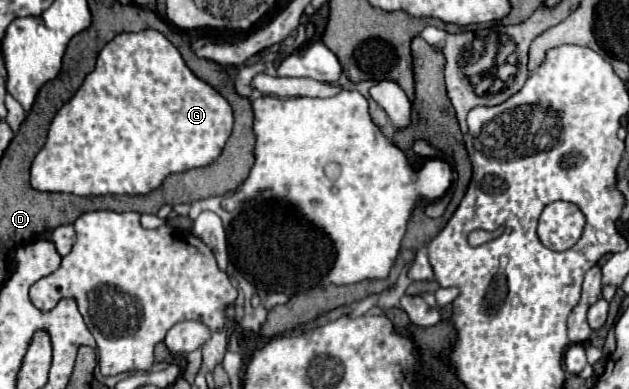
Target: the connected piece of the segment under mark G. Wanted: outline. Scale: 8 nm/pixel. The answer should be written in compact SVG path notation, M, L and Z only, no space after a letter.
M156 30L118 34L102 48L96 68L52 120L48 140L32 162L32 188L82 197L145 195L170 174L212 164L220 156L232 124L232 108L226 98L192 74L178 48L164 34Z

